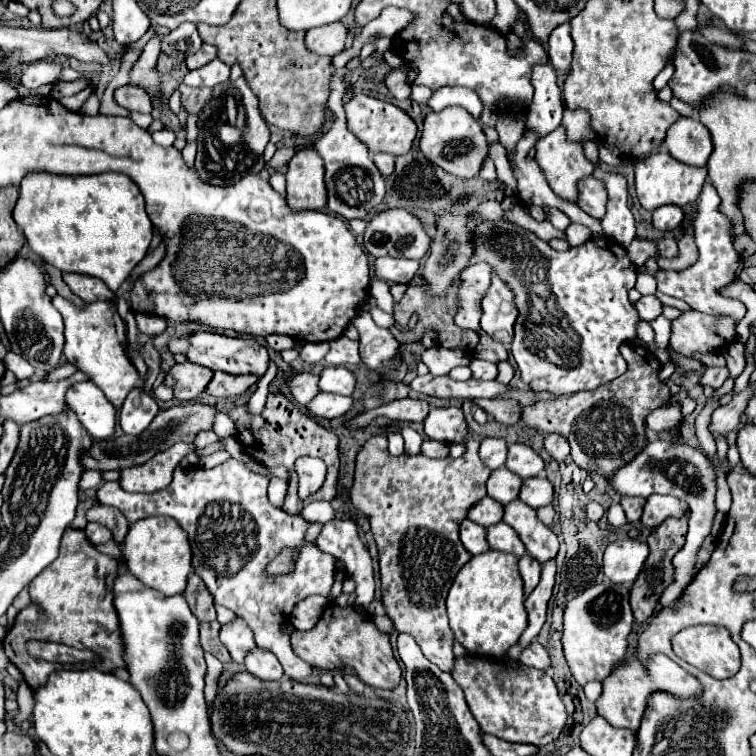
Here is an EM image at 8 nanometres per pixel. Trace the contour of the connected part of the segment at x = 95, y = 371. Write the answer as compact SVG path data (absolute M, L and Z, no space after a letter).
M55 295L51 299L53 307L61 313L65 323L65 357L69 363L73 363L79 371L87 373L91 381L99 385L99 389L105 393L105 397L115 405L121 407L127 393L133 387L143 387L145 377L141 377L131 363L127 353L127 329L125 321L119 317L117 307L113 301L99 301L89 303L85 307L75 307L71 301L63 299L61 295Z

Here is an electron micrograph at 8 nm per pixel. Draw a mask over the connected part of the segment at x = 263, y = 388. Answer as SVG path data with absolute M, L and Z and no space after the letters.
M271 361L269 363L269 369L267 369L267 373L259 379L259 383L257 383L257 389L255 389L255 393L251 395L251 398L248 401L248 409L251 415L258 415L263 410L267 400L267 391L269 391L269 383L273 381L273 377L277 375L277 365L275 365L275 361Z

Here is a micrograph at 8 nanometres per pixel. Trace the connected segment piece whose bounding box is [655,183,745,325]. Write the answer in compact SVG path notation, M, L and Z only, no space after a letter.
M705 183L699 203L697 203L697 215L695 215L695 225L693 225L695 241L697 241L697 249L699 249L697 263L683 271L659 269L655 273L655 279L657 279L657 289L661 293L683 299L695 311L701 311L701 313L707 313L713 317L731 317L737 325L745 317L745 305L737 299L729 299L729 297L715 293L719 287L725 287L731 281L735 281L735 277L743 271L743 259L739 257L739 253L733 249L733 243L731 243L733 223L727 215L723 215L719 211L719 205L721 205L721 197L719 197L717 189L713 187L713 183Z

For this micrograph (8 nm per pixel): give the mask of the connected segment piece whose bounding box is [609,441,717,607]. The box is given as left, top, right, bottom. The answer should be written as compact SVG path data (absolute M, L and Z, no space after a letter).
M669 441L649 443L643 449L643 453L639 453L639 457L635 457L635 461L631 461L629 465L625 465L617 473L613 473L613 477L609 479L609 485L615 491L619 491L621 495L633 495L633 497L649 497L653 493L673 495L673 497L687 501L687 505L691 507L687 543L675 555L675 585L671 585L671 589L667 589L667 593L663 593L663 597L661 597L663 607L667 603L675 601L677 595L681 593L681 589L689 583L691 563L695 561L695 553L699 551L699 545L703 543L703 539L711 531L711 525L713 525L713 519L717 513L717 507L715 507L717 481L715 479L717 479L715 465L711 463L711 459L703 451L693 449L685 443L669 443Z

